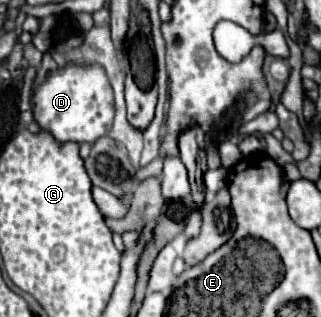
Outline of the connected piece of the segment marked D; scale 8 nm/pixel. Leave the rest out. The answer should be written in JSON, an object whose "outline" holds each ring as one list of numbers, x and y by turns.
{"outline":[[68,65,52,73,30,97,32,115,40,129,50,131,58,141,88,141,94,143,98,137,106,135,114,117,114,97,106,71,100,65,78,67]]}

